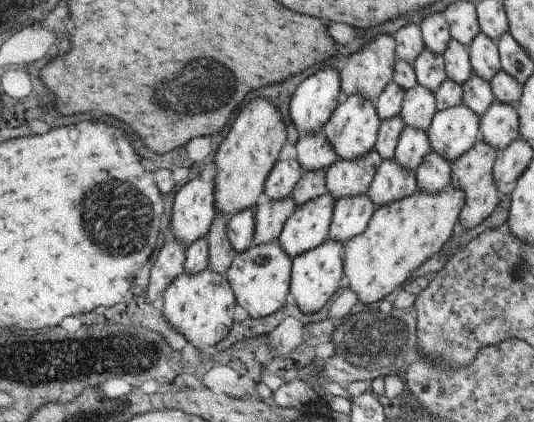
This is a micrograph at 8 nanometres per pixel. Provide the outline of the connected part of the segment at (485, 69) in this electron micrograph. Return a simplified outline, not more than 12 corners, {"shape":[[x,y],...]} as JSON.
{"shape":[[483,32],[468,47],[474,73],[485,81],[502,70],[497,44]]}

